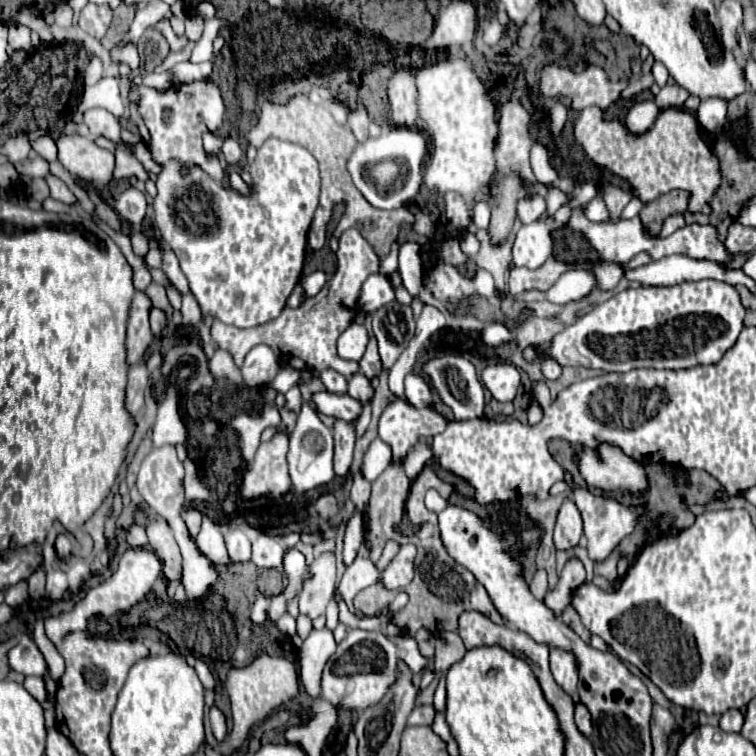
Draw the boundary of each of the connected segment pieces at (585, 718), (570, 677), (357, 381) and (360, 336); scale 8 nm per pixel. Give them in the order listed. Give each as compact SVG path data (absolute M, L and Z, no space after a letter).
M576 703L576 725L578 725L580 733L584 733L584 735L592 733L592 717L590 717L590 711L586 709L586 705L582 705L582 703Z
M550 649L550 669L564 691L578 689L578 659L564 649Z
M354 373L352 377L348 377L348 395L358 399L362 405L368 403L368 399L372 397L372 385L370 381L362 375L362 373Z
M352 323L340 337L338 337L338 355L348 361L360 361L362 353L368 345L368 331L364 325Z

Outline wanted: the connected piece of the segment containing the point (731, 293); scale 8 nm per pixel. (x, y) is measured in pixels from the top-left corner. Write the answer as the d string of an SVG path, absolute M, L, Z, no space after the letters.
M686 281L674 287L638 287L626 289L612 299L596 305L588 315L580 317L576 323L568 325L560 331L552 341L550 347L542 353L536 351L534 345L522 351L522 357L528 363L540 361L542 355L552 357L562 367L588 367L588 369L602 369L602 371L630 371L636 367L654 367L654 369L684 369L694 365L710 365L720 361L720 357L736 343L738 333L742 331L744 323L744 307L734 287L716 281Z

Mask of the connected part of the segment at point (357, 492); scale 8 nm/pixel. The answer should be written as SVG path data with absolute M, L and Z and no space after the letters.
M358 469L358 471L354 473L352 487L350 487L350 499L352 499L352 503L356 505L358 511L364 511L364 507L368 505L370 489L372 489L372 483L366 481L366 477L362 477L362 469Z

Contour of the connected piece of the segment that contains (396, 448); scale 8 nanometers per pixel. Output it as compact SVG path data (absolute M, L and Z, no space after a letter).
M396 399L384 409L378 425L378 435L392 447L394 461L402 461L420 437L442 433L444 427L446 419L432 407L416 409L410 405L410 401Z

